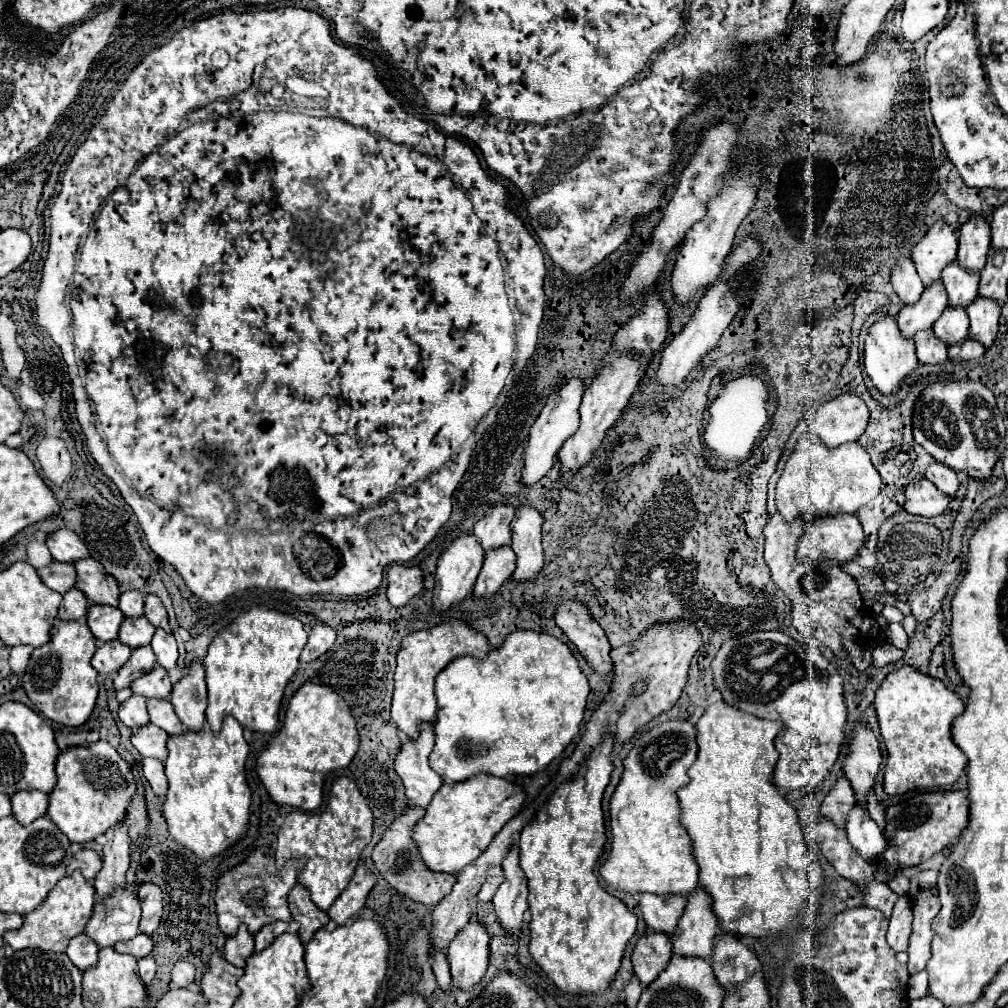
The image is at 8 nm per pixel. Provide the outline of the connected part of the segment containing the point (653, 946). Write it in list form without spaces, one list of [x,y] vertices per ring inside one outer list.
[[[646,933],[636,941],[632,951],[634,975],[640,979],[642,987],[648,987],[670,963],[672,943],[664,933]]]

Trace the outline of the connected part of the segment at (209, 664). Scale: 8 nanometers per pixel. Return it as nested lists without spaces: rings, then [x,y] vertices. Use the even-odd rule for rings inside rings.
[[[252,607],[244,615],[238,615],[228,629],[214,637],[202,661],[208,685],[208,727],[214,733],[220,733],[224,717],[232,715],[250,731],[276,735],[282,695],[298,669],[298,657],[306,639],[308,635],[302,623],[280,611]]]

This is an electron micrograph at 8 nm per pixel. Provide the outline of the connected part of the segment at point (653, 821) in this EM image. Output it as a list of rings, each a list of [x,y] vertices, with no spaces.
[[[666,721],[634,739],[634,747],[624,761],[622,779],[610,801],[610,839],[612,847],[606,861],[600,865],[600,875],[616,891],[624,893],[654,893],[668,899],[670,895],[688,897],[698,887],[696,861],[690,853],[690,837],[684,827],[680,827],[682,807],[676,791],[690,783],[688,767],[696,759],[696,729],[688,721]]]

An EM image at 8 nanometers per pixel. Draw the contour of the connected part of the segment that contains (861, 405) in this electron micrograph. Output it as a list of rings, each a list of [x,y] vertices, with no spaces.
[[[844,393],[818,407],[810,423],[810,431],[814,431],[828,449],[834,449],[844,443],[858,441],[866,431],[868,417],[870,411],[866,403],[858,395]]]

